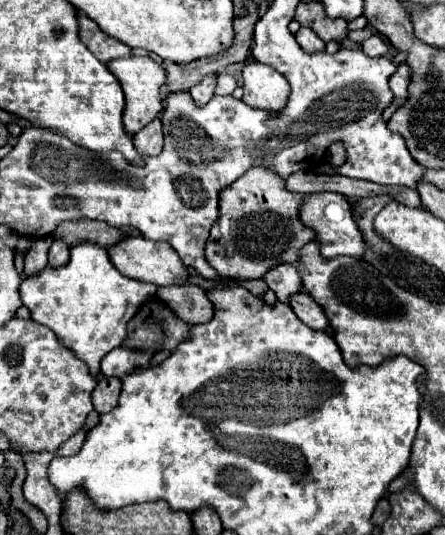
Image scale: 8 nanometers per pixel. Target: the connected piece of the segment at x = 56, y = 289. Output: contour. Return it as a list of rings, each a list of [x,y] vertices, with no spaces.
[[[92,242],[72,246],[68,264],[58,268],[46,266],[20,284],[22,304],[30,310],[32,320],[56,332],[60,344],[86,362],[94,378],[100,374],[100,360],[106,352],[124,342],[126,324],[154,296],[156,286],[122,276],[110,262],[106,248]]]

